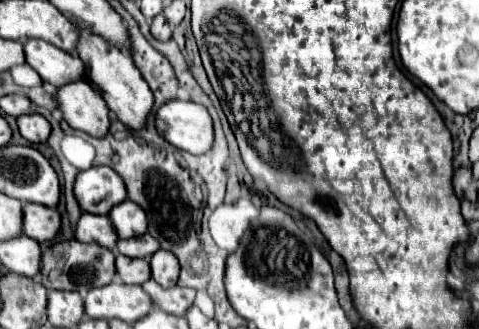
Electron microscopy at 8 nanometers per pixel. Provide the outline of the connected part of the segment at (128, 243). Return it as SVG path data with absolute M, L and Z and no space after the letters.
M143 234L141 238L129 238L117 242L117 252L129 256L129 258L151 258L153 252L157 252L157 240L151 238L151 234Z

